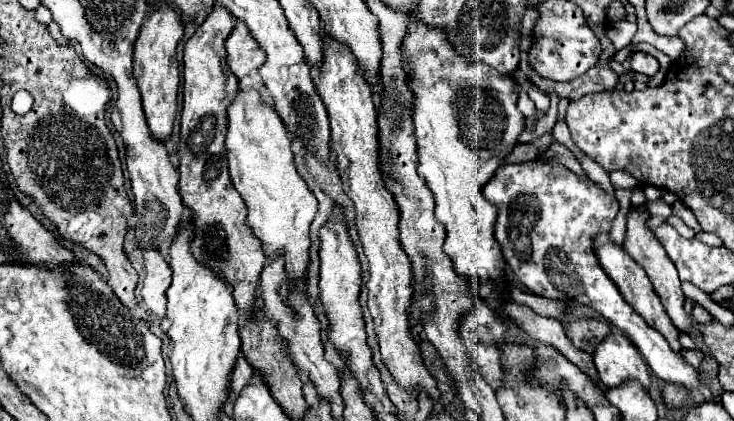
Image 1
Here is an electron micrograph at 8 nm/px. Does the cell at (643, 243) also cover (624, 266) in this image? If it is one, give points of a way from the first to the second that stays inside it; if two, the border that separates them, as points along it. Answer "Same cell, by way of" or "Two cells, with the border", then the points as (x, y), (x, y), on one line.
Two cells, with the border (622, 247), (643, 267), (647, 277), (650, 279), (652, 288), (660, 297), (660, 302), (663, 304), (668, 318), (672, 320), (673, 325), (676, 327)

